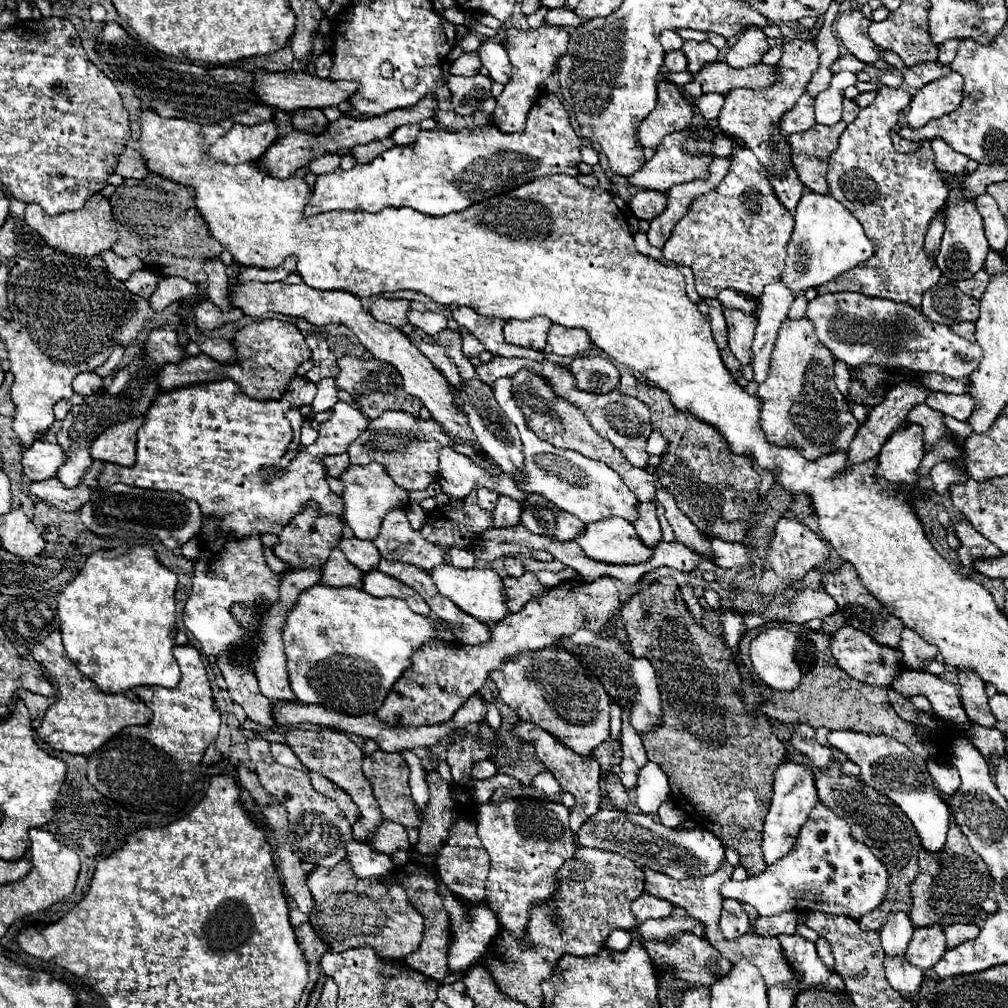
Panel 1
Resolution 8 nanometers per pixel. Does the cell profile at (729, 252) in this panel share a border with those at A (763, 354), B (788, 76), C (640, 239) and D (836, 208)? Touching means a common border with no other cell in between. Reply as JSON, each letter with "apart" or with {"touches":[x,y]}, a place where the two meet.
{"A":{"touches":[766,286]},"B":{"touches":[767,179]},"C":{"touches":[663,256]},"D":{"touches":[786,246]}}

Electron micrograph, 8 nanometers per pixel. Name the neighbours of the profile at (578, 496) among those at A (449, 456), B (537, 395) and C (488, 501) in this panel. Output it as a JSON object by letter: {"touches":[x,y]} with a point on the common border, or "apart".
{"A":{"touches":[522,489]},"B":{"touches":[583,456]},"C":"apart"}

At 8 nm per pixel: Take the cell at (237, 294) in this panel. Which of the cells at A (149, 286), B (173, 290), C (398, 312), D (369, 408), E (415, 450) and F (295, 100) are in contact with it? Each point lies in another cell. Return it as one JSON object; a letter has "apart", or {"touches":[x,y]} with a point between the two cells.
{"A":"apart","B":"apart","C":{"touches":[383,321]},"D":{"touches":[400,379]},"E":{"touches":[443,430]},"F":"apart"}

